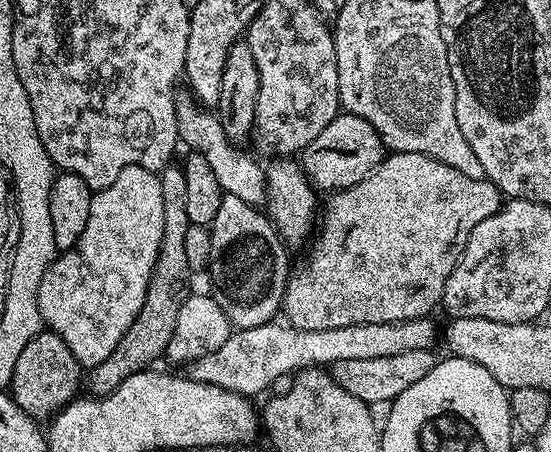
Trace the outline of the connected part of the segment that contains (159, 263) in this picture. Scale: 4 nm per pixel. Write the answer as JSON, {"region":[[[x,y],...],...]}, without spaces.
{"region":[[[168,165],[159,175],[161,181],[161,197],[165,201],[165,229],[161,233],[161,249],[157,253],[157,261],[153,265],[153,273],[149,277],[149,289],[145,293],[145,305],[141,305],[141,313],[133,317],[133,325],[125,329],[125,337],[117,341],[117,349],[101,361],[101,365],[90,368],[90,394],[95,397],[113,393],[121,381],[125,381],[133,373],[146,371],[158,359],[167,354],[169,340],[173,337],[173,329],[177,325],[177,313],[187,300],[188,261],[185,258],[185,233],[191,228],[189,213],[185,213],[185,173],[182,166]]]}

